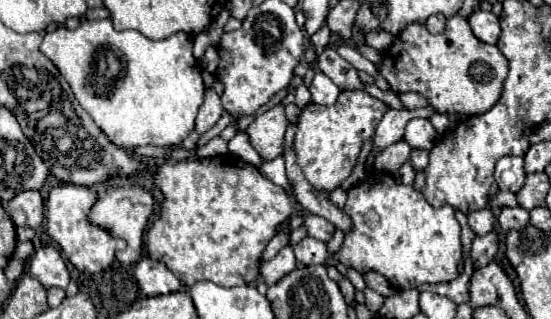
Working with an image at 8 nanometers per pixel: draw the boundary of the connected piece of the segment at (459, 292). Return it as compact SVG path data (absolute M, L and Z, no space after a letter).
M467 255L465 269L455 281L441 283L441 285L423 285L423 287L419 287L419 291L429 289L429 291L435 291L439 295L449 297L455 303L465 303L465 301L469 301L469 279L471 279L471 275L473 275L473 263L471 263L471 255Z

